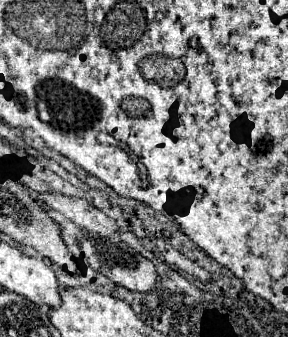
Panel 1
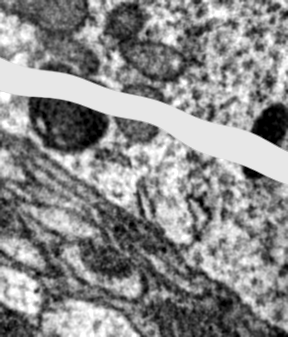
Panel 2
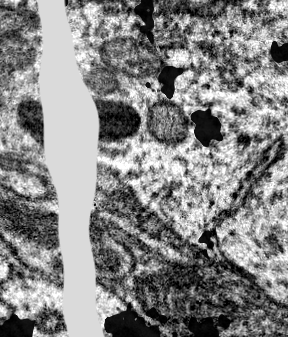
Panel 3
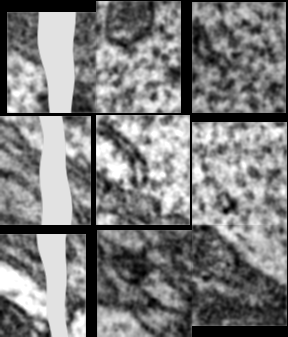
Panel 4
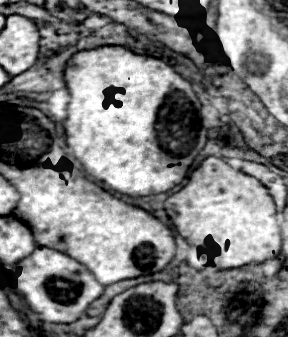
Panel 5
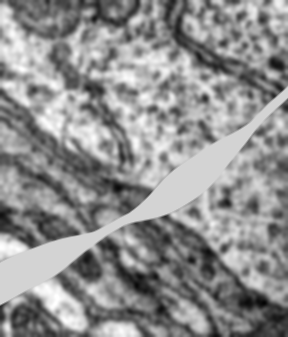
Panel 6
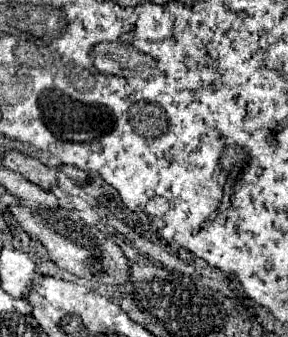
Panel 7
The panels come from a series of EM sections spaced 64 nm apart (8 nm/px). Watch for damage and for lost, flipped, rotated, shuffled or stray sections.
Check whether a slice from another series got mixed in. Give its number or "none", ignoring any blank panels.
5

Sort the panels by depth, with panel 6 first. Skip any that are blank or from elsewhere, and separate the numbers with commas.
6, 4, 1, 2, 7, 3

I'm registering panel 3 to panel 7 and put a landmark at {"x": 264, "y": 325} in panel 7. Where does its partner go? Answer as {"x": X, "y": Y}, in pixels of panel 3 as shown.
{"x": 285, "y": 322}

